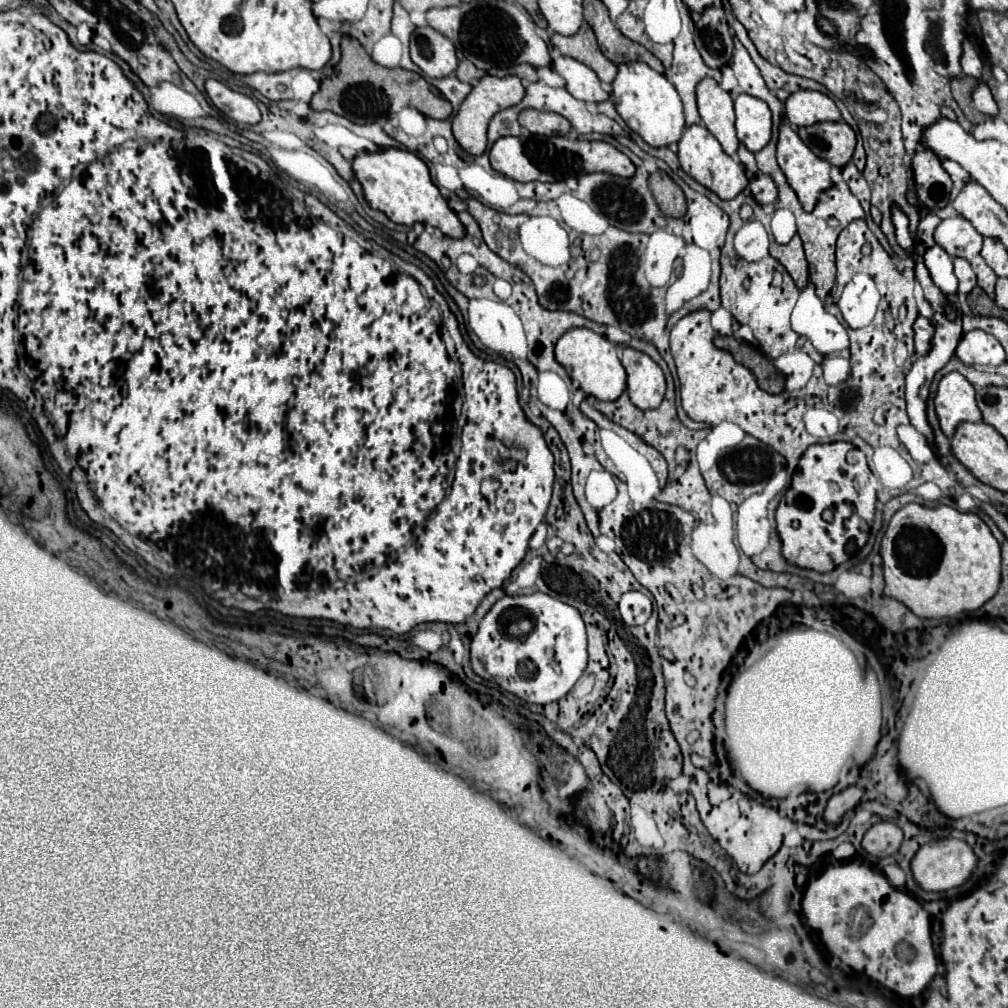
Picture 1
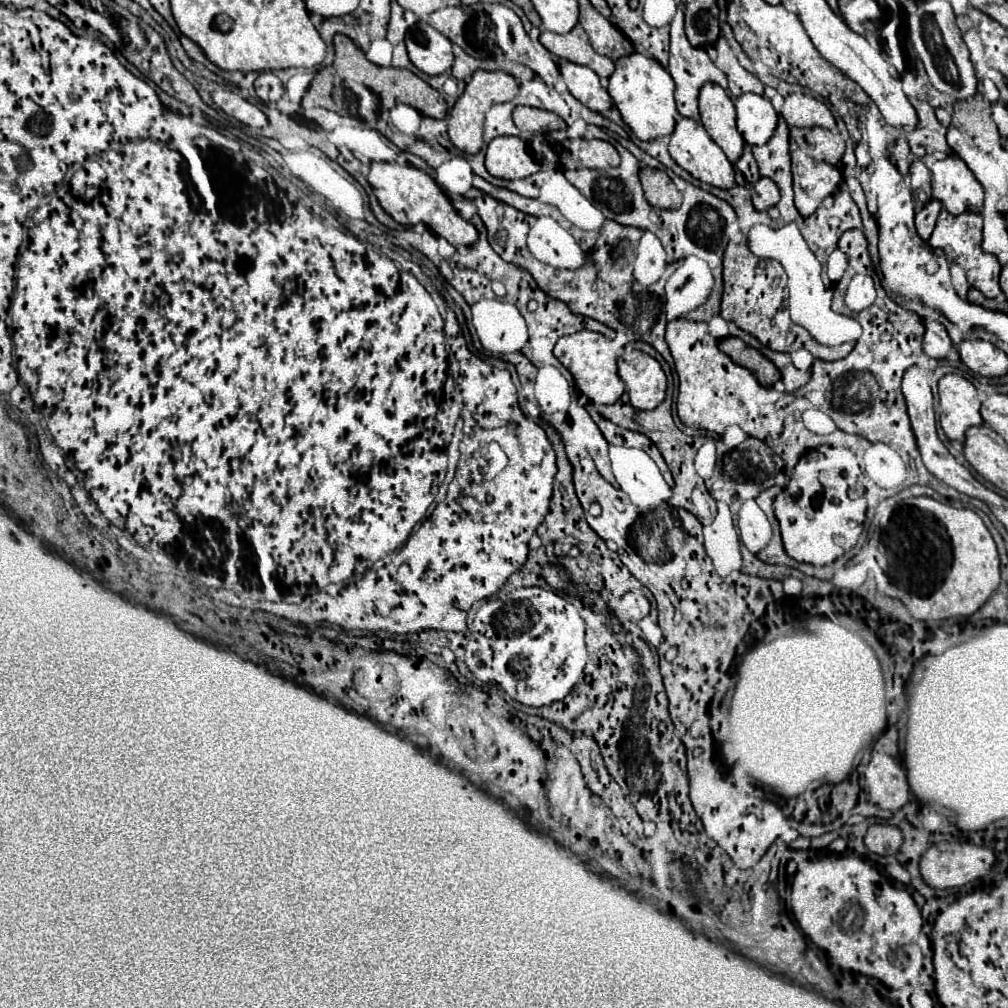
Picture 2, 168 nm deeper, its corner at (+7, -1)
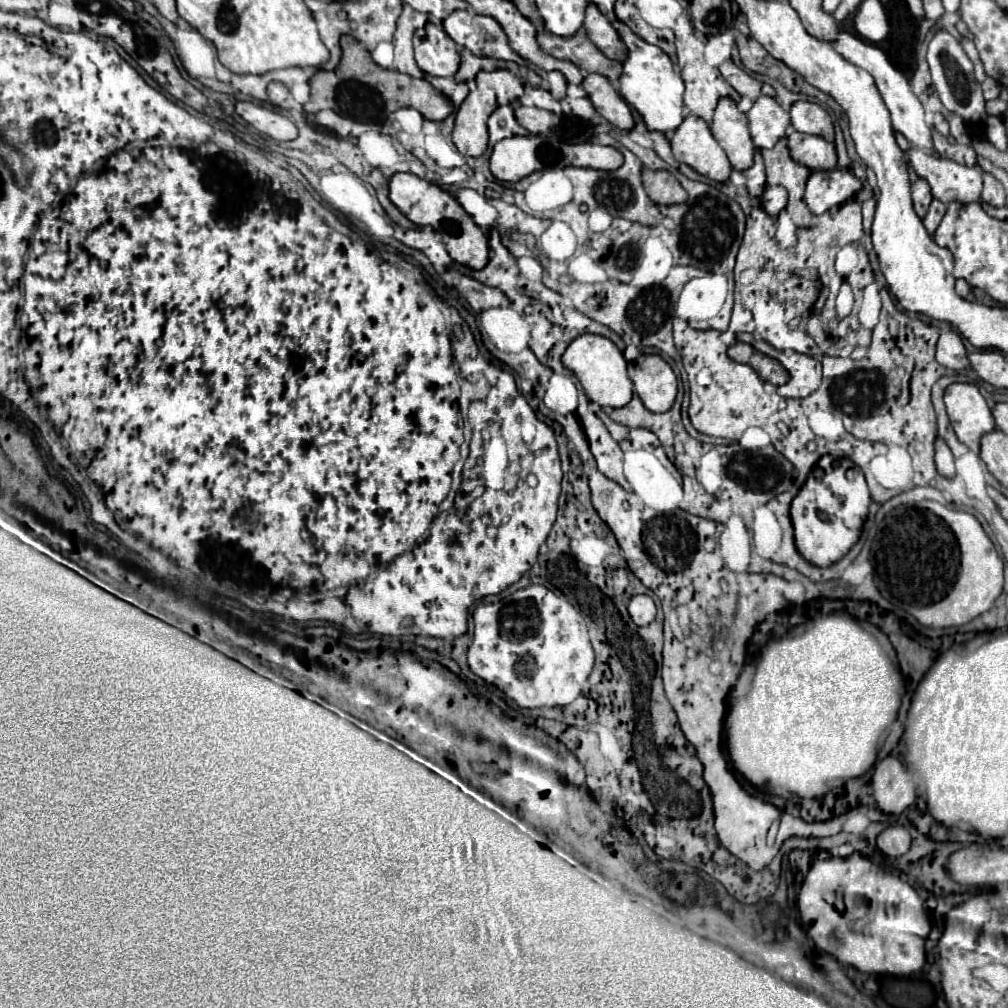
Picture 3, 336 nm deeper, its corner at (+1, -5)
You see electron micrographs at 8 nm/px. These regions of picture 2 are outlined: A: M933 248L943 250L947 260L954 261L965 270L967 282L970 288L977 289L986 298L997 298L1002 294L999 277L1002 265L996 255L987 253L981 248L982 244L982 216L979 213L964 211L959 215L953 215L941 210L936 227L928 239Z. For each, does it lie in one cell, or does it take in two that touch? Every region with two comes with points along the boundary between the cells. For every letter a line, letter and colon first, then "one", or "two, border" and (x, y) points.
A: one

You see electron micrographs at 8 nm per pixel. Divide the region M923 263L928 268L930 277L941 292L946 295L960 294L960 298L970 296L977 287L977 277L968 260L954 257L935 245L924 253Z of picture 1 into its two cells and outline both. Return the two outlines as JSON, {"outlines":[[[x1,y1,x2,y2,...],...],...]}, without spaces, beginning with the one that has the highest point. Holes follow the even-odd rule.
{"outlines":[[[935,245,924,253,923,263,928,268,930,277,941,292,946,295,957,293,959,282,954,273,953,258]],[[962,257,953,258,953,267,959,282,957,294,960,294,960,298,966,298,966,294,970,296,973,289,977,287,976,273,972,270,968,260]]]}

